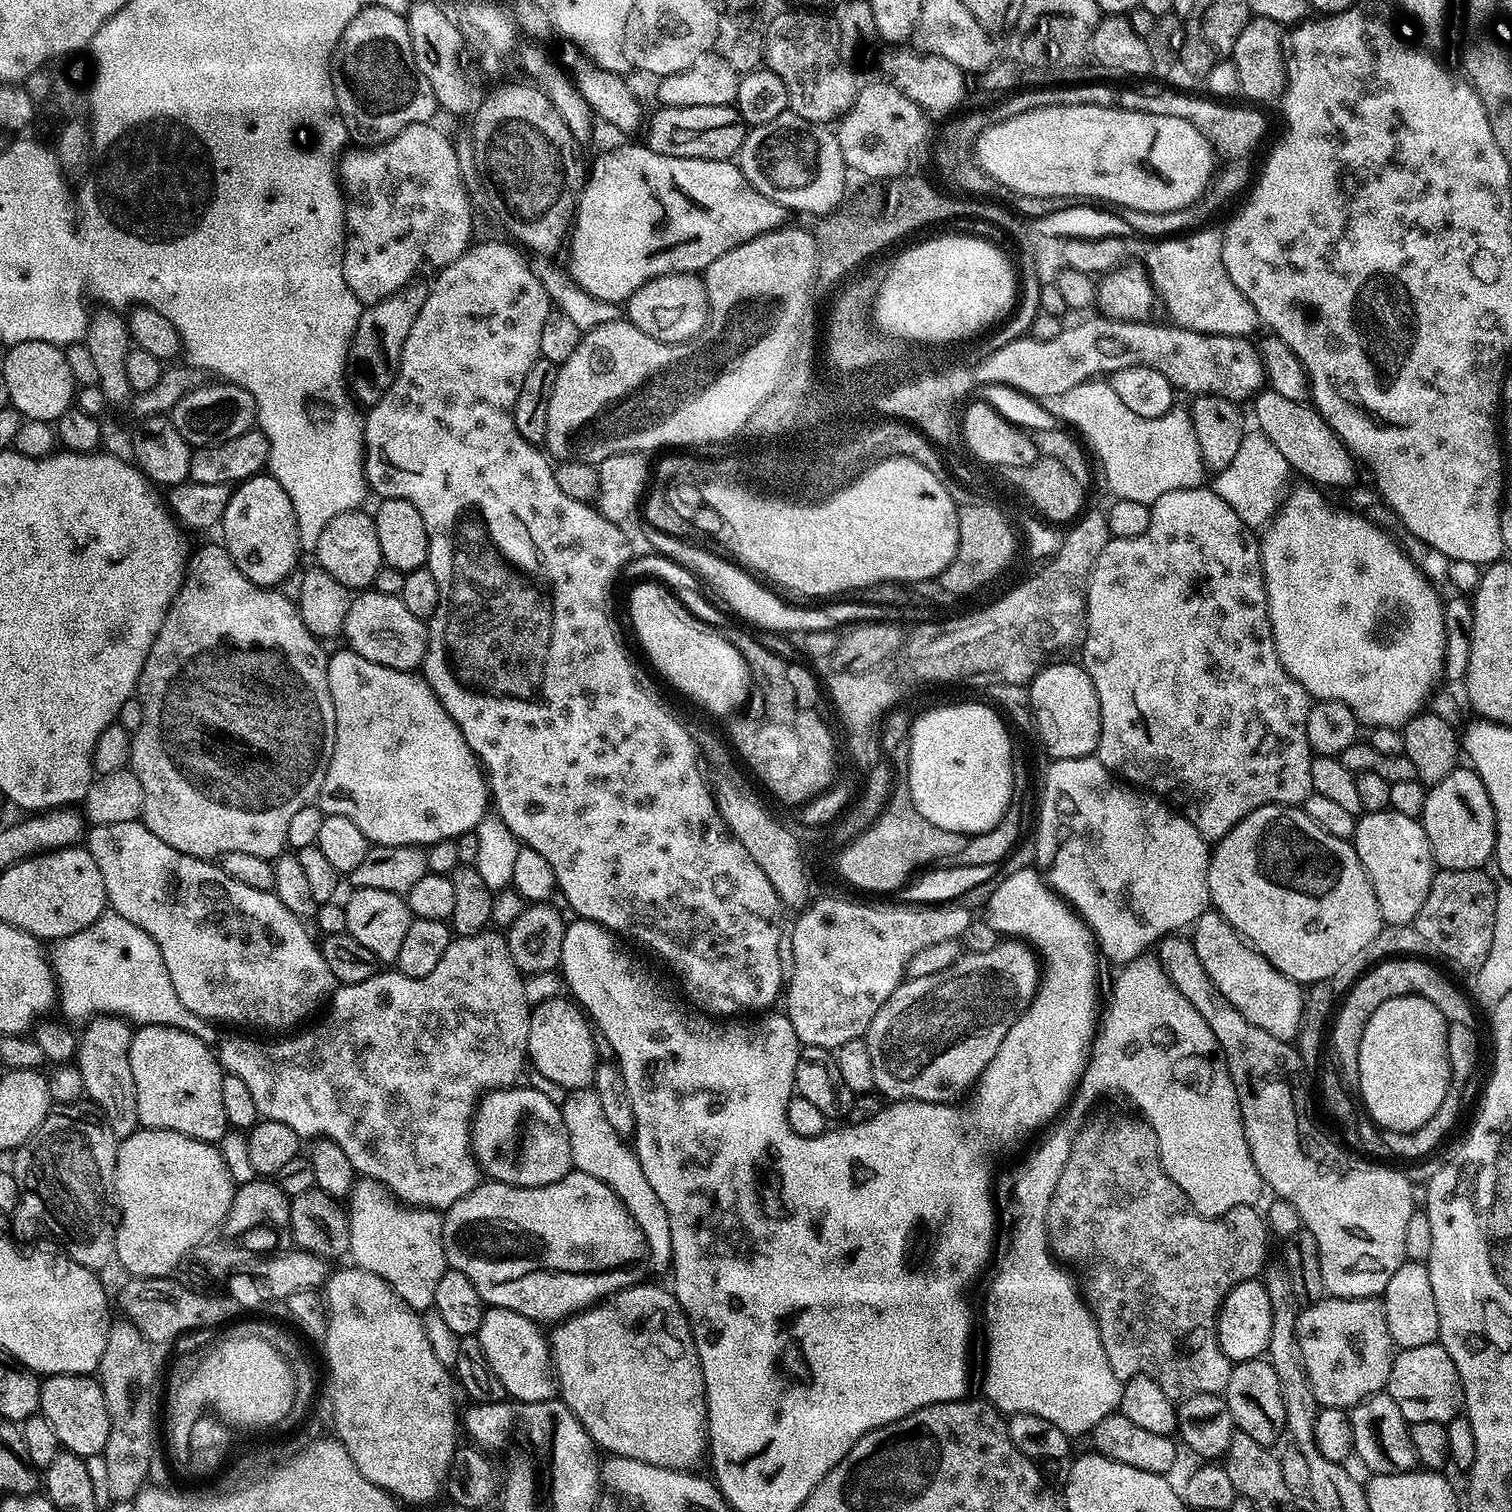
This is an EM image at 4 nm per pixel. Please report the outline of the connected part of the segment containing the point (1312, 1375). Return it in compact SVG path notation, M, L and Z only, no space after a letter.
M1370 1296L1325 1298L1299 1309L1296 1317L1296 1342L1310 1390L1320 1408L1351 1410L1367 1396L1383 1393L1388 1386L1394 1345L1386 1326L1383 1303Z

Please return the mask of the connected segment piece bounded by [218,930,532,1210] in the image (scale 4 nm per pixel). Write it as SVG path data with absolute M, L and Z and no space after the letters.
M492 931L475 932L473 936L456 936L446 946L442 962L438 962L438 966L434 966L434 970L430 970L426 978L410 978L399 970L381 970L375 976L366 978L366 982L340 984L330 997L332 1009L329 1010L328 1017L317 1028L312 1028L301 1036L276 1038L273 1039L276 1040L273 1044L247 1040L244 1036L236 1036L233 1040L225 1039L218 1048L218 1059L223 1071L246 1082L246 1087L254 1097L254 1106L258 1106L263 1119L286 1122L286 1126L290 1126L290 1130L294 1130L302 1138L324 1137L338 1142L346 1158L350 1158L357 1174L384 1184L399 1201L407 1205L447 1210L451 1204L470 1194L470 1190L474 1190L482 1182L480 1165L477 1164L470 1147L470 1123L477 1102L483 1094L491 1090L513 1087L519 1081L516 1079L519 1078L524 1064L526 1068L528 1060L532 1008L526 998L525 977L510 954L507 935L500 933L499 936Z

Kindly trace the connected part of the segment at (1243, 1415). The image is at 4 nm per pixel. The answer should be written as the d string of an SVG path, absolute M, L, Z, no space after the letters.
M1267 1359L1239 1361L1232 1369L1229 1384L1225 1386L1222 1397L1229 1406L1233 1425L1254 1438L1254 1442L1272 1446L1280 1435L1285 1435L1286 1410L1282 1402L1278 1374L1274 1374L1274 1366Z

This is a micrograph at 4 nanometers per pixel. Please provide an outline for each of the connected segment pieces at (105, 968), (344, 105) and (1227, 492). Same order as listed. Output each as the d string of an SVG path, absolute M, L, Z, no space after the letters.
M105 910L94 923L86 926L86 930L78 930L78 934L70 934L55 941L51 948L50 965L56 979L58 1008L60 1004L61 1010L70 1019L84 1022L98 1016L119 1016L136 1026L161 1024L181 1028L209 1046L221 1043L221 1029L215 1023L196 1016L190 1010L186 1010L186 1006L182 1006L182 998L178 998L174 982L170 982L170 974L166 971L166 962L162 962L162 954L150 938L150 934L134 926L134 922L126 922L126 918L122 918L118 913Z
M371 4L361 8L346 26L330 61L336 105L360 146L383 144L412 124L429 123L438 112L434 90L430 90L426 74L418 70L407 19L392 8Z
M1248 430L1242 438L1242 446L1238 446L1238 454L1234 454L1234 462L1215 475L1214 491L1232 507L1238 518L1242 518L1242 522L1246 522L1248 528L1260 530L1276 515L1288 476L1290 469L1278 446L1259 430Z

